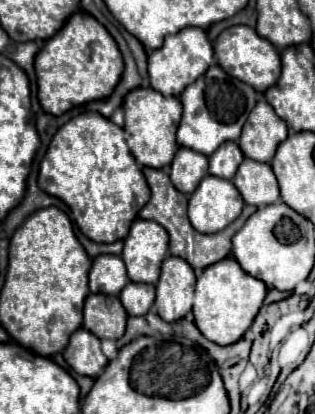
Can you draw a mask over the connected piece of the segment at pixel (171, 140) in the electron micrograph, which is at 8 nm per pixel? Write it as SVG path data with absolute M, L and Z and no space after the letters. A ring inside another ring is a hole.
M134 89L124 99L124 133L128 149L138 165L162 169L172 163L172 157L178 149L176 131L182 117L182 103L176 97L164 97L154 89Z

